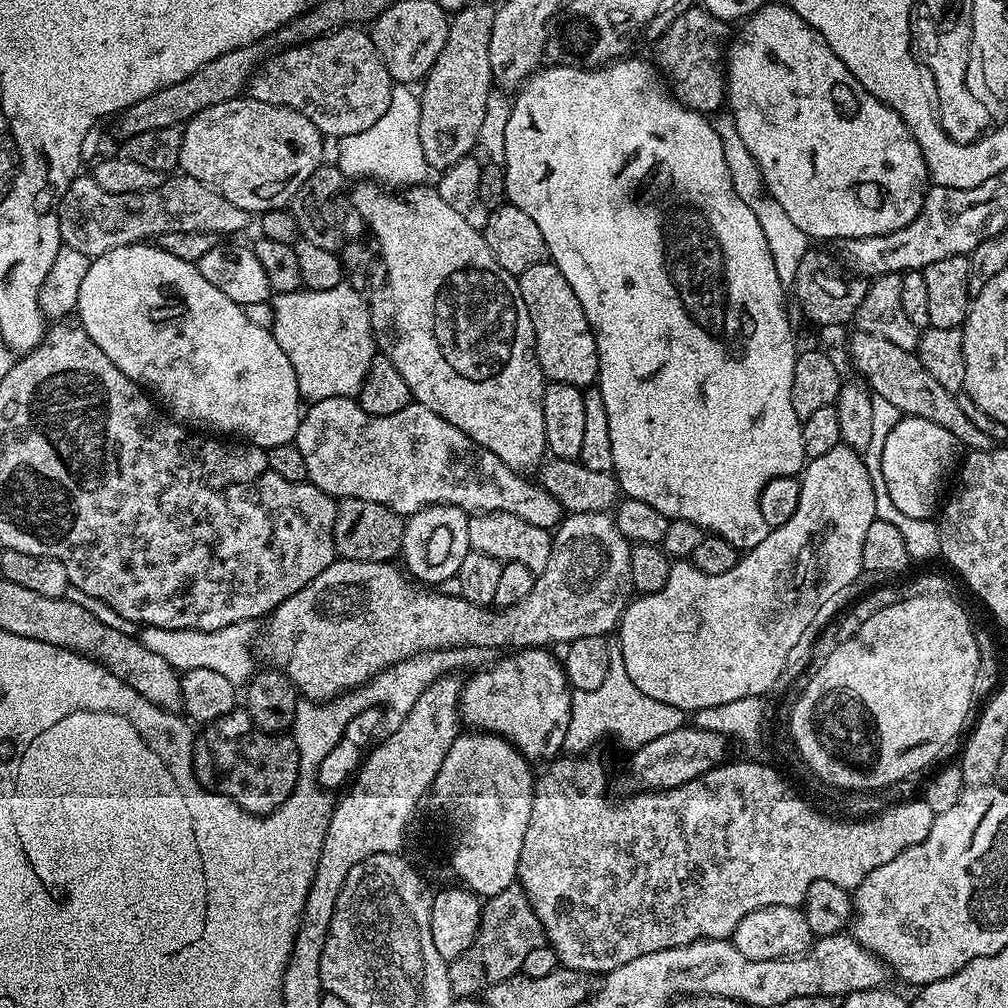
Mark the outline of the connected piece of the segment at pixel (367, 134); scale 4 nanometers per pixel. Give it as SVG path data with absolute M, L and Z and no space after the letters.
M393 85L390 105L386 113L368 130L344 138L346 144L347 177L369 178L390 188L417 187L423 185L430 174L428 163L419 141L418 125L421 122L421 106L417 93L409 85Z

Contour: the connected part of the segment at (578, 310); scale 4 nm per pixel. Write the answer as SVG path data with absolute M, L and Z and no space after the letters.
M551 262L535 264L525 272L519 273L520 293L522 302L526 302L526 310L530 314L532 323L532 337L536 339L536 357L545 377L554 384L569 384L575 388L584 390L597 383L600 375L600 355L596 345L596 335L588 325L586 314L582 310L582 302L578 302L578 294L566 282L562 270Z

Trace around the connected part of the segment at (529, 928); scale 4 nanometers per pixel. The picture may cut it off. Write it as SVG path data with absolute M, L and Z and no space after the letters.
M519 883L506 886L506 890L487 897L480 909L480 925L474 942L470 942L466 951L448 965L453 997L479 997L498 982L517 975L523 969L526 954L544 943L542 922L538 922L538 914L534 914L532 903Z

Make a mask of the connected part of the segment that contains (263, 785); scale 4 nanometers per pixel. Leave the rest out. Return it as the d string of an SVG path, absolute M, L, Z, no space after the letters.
M237 710L203 725L192 741L192 773L202 787L216 792L243 806L247 812L274 812L286 802L296 785L300 783L300 755L296 740L291 734L273 734L254 726L247 711Z

